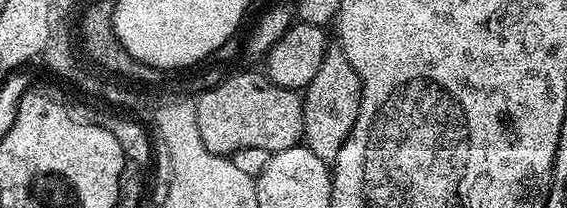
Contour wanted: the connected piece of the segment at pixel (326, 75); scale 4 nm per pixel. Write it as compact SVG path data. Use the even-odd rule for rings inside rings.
M338 45L325 50L322 64L314 80L304 89L302 102L304 105L304 138L303 142L312 153L317 154L325 162L335 162L346 137L352 132L354 121L360 112L361 81L357 71L344 55Z

